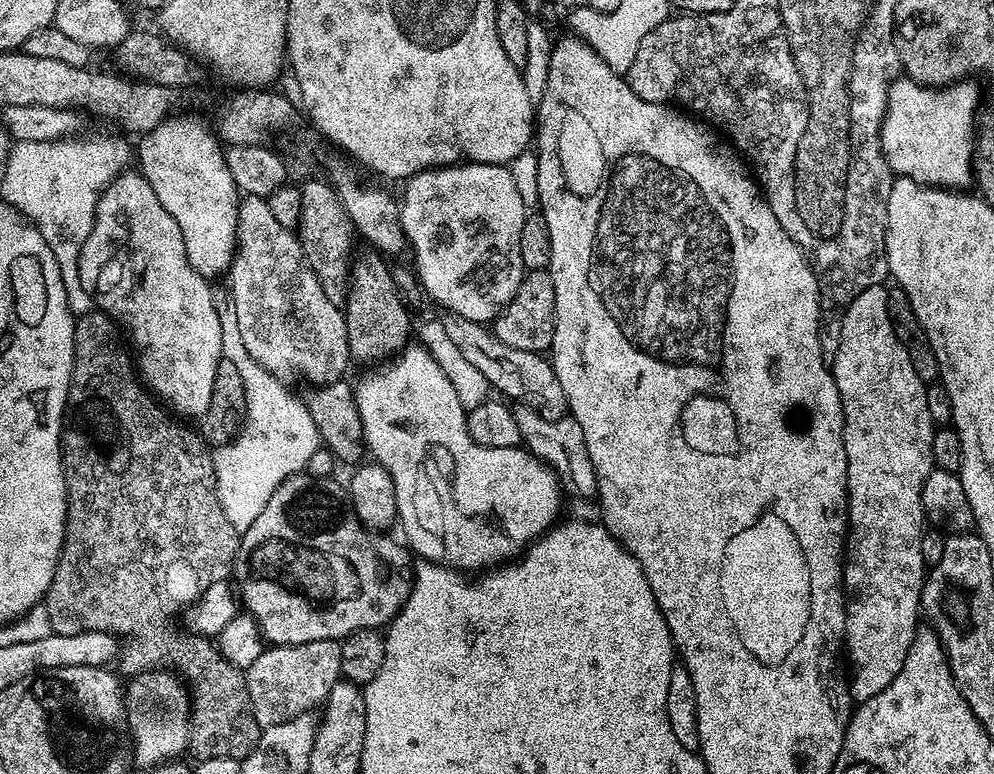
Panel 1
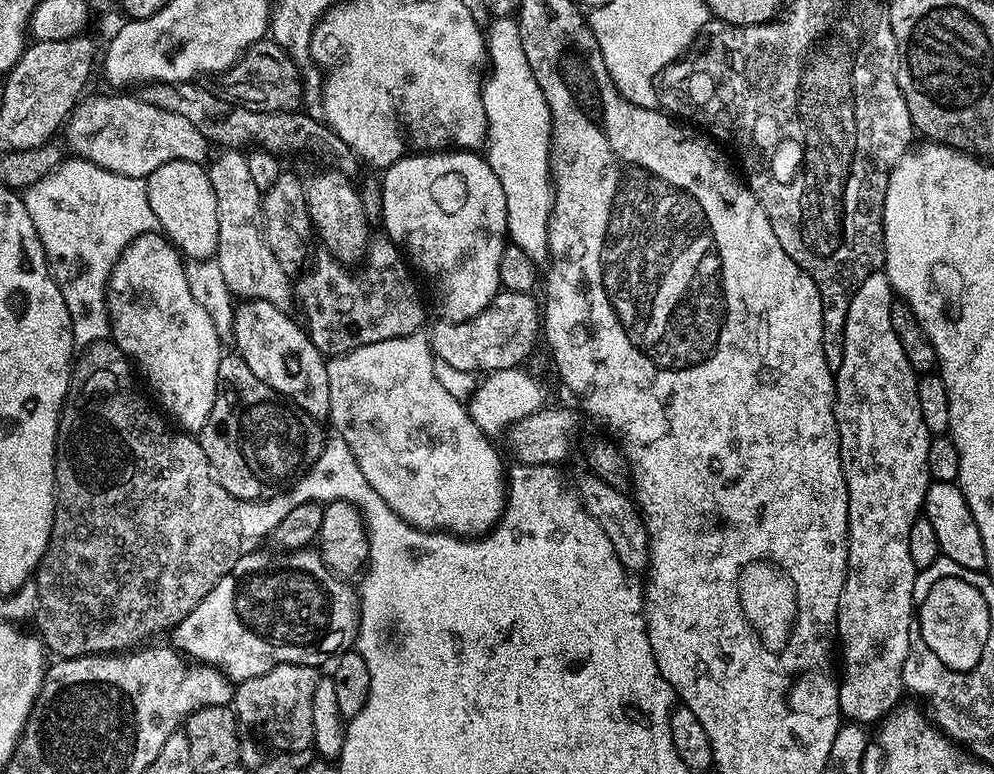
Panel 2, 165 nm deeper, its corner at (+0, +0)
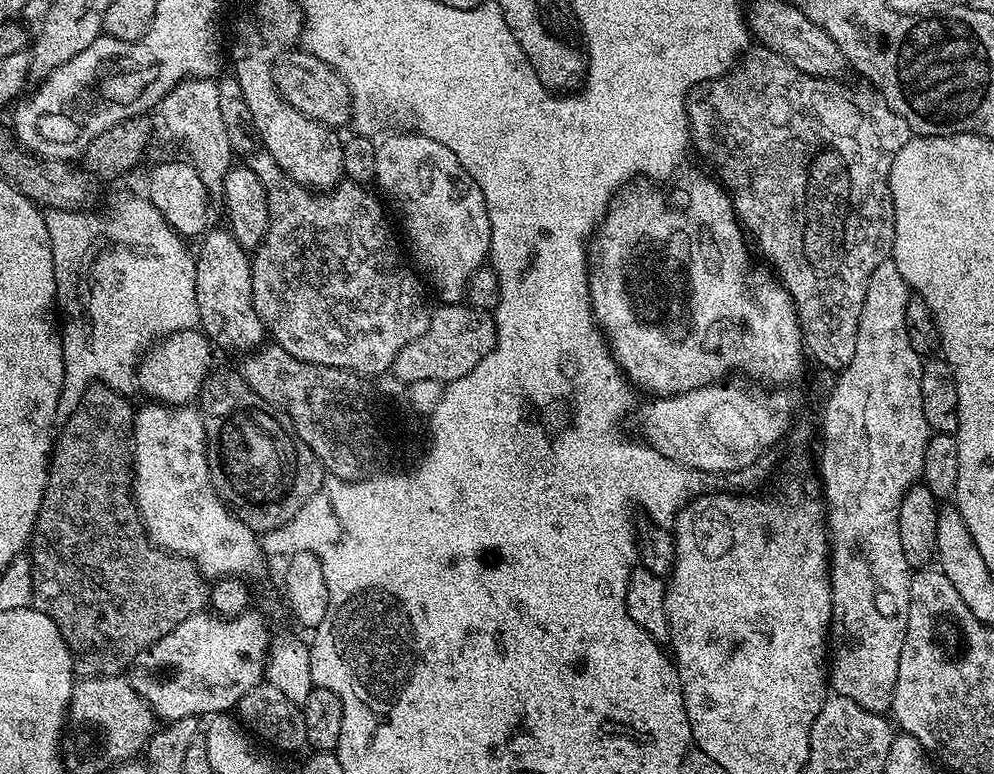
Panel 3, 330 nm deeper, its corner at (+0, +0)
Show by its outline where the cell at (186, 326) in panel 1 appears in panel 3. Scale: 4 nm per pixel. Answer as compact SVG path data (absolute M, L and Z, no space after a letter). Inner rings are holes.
M189 327L181 332L172 332L144 353L138 369L138 388L161 404L191 405L199 397L200 387L213 367L212 352L213 345L203 331Z

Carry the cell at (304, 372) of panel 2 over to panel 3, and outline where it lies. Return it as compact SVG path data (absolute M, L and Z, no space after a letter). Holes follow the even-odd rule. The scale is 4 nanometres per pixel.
M212 231L203 233L199 241L200 252L195 253L198 324L217 349L247 354L261 347L266 340L264 324L252 305L252 261L231 232Z

